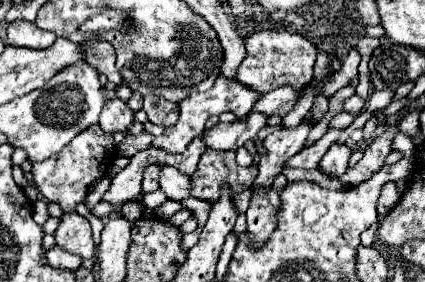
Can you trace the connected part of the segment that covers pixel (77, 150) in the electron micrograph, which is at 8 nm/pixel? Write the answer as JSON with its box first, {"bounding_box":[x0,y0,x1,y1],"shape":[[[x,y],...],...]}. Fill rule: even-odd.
{"bounding_box":[32,124,115,212],"shape":[[[99,124],[90,126],[88,132],[76,136],[68,146],[64,146],[58,154],[50,156],[48,160],[32,164],[34,186],[38,192],[50,200],[58,202],[64,212],[74,212],[78,204],[84,202],[92,182],[106,175],[109,164],[115,158],[115,144],[113,135],[105,133]]]}

